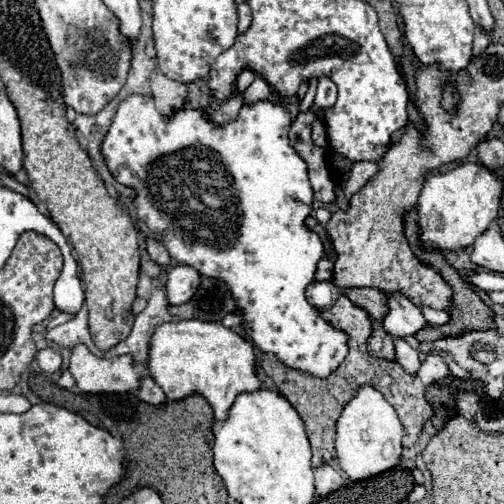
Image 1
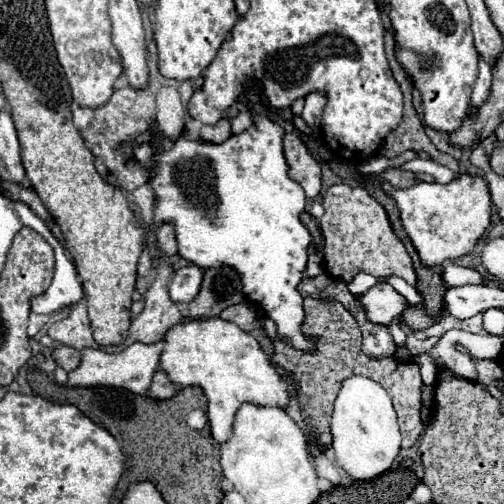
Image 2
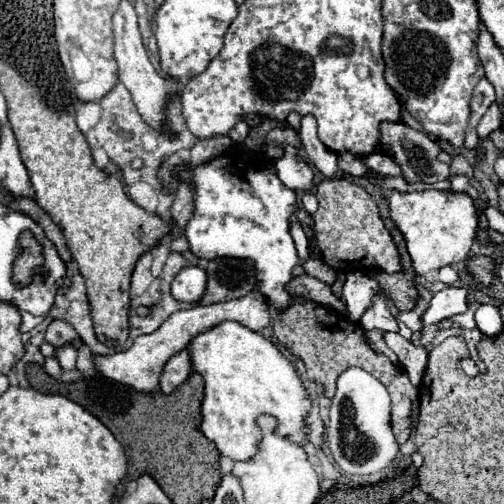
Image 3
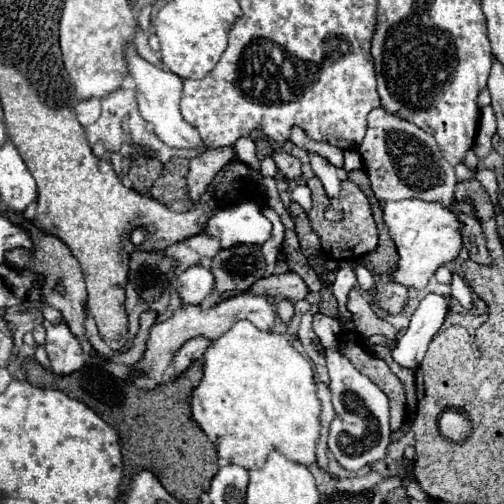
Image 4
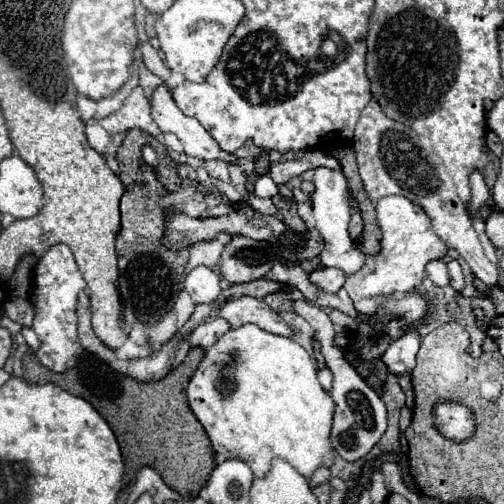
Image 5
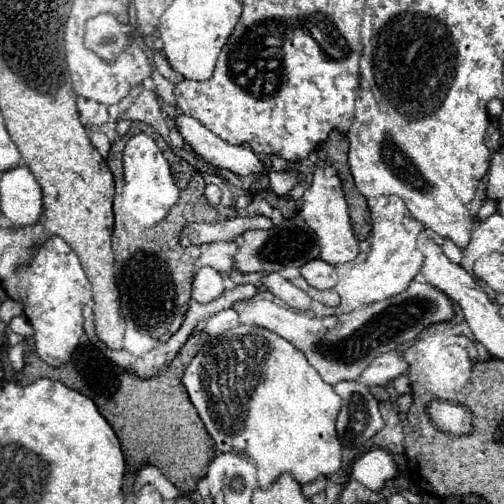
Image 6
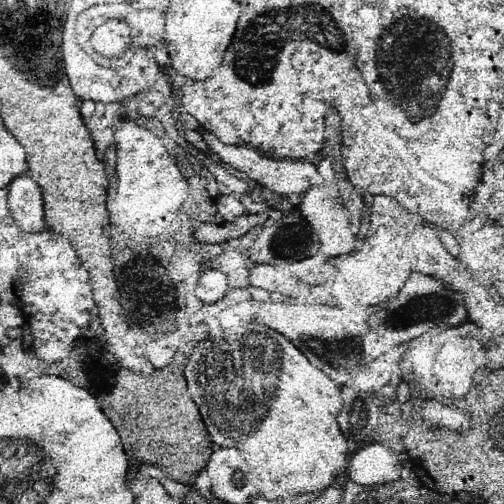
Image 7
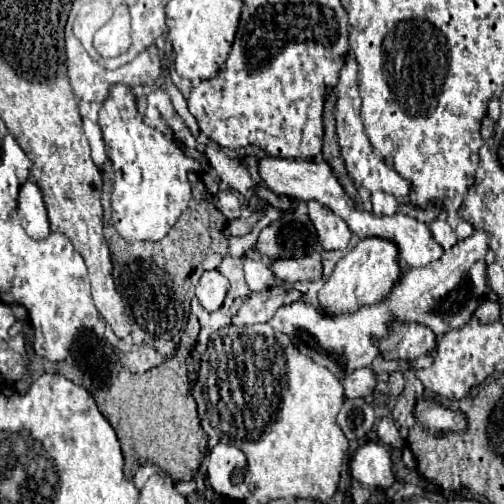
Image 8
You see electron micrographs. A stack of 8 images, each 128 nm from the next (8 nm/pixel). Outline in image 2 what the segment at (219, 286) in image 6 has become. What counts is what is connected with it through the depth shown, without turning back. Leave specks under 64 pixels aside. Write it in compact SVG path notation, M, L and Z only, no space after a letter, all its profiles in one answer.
M188 264L174 272L170 280L170 298L174 302L192 302L202 284L202 268Z

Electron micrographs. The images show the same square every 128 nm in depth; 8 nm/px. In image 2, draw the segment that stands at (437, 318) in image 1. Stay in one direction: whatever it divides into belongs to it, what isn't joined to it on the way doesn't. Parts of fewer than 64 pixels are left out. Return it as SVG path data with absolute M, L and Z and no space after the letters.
M392 276L392 278L384 278L386 282L390 282L412 306L422 306L424 304L424 298L420 296L420 292L418 290L414 290L406 280L402 280L402 278L398 278L398 276Z

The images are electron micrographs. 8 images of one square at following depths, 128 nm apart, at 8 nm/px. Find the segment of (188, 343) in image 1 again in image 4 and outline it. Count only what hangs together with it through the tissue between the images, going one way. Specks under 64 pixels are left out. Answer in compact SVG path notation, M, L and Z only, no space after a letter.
M240 320L208 346L202 364L204 378L200 394L192 394L192 416L206 432L208 440L216 446L220 458L242 468L260 468L268 452L276 448L290 460L304 466L310 466L316 460L314 448L320 432L320 402L316 396L314 372L310 360L294 350L286 336L262 332L248 320Z

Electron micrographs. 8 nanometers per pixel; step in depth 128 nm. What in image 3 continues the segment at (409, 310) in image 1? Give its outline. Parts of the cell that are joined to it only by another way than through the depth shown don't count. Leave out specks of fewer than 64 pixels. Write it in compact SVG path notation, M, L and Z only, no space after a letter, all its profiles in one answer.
M360 270L348 272L344 292L342 292L342 300L348 306L348 318L352 322L358 322L362 314L372 306L376 294L382 294L378 280L362 274Z

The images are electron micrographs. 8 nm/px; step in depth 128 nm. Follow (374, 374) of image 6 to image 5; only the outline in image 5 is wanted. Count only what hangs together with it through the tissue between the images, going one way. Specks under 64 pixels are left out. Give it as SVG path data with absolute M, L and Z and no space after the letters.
M418 324L412 326L406 334L402 334L396 342L388 346L382 360L388 366L390 374L410 374L416 366L416 354L420 350L422 336L418 332Z

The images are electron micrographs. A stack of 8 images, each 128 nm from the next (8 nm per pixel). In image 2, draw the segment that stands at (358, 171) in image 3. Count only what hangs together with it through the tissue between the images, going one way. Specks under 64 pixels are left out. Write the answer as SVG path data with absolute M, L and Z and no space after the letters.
M460 174L448 184L420 182L406 190L396 190L388 182L382 184L386 192L394 196L400 208L402 224L418 250L424 266L440 266L444 260L456 260L474 250L478 238L486 232L492 218L492 198L490 188L484 178Z

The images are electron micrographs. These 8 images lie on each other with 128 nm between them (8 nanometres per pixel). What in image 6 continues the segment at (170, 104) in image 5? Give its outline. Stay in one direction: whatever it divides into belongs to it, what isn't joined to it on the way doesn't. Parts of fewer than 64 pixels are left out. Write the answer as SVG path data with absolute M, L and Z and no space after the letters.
M176 116L176 130L192 146L192 150L216 168L226 168L238 176L248 176L262 170L258 156L246 146L232 146L210 132L192 116Z

